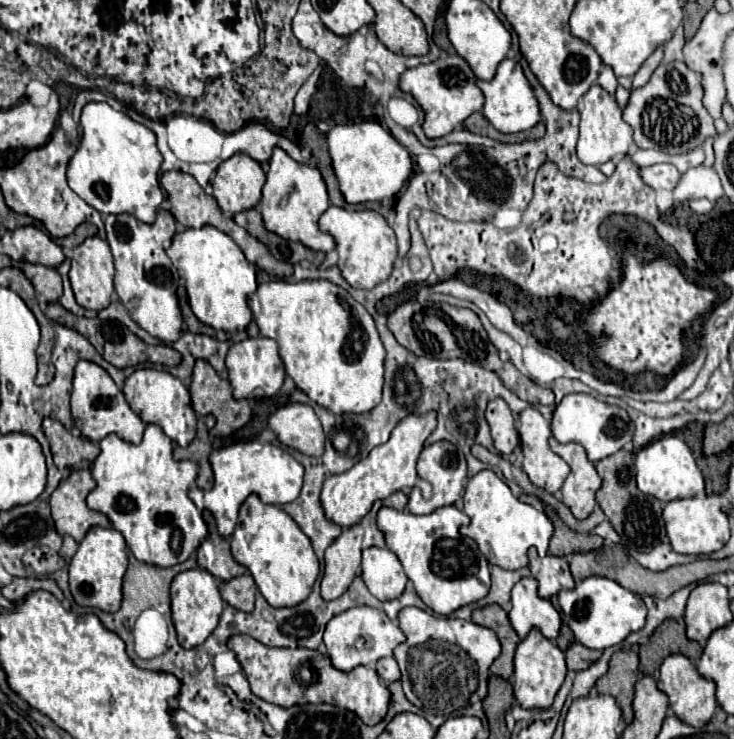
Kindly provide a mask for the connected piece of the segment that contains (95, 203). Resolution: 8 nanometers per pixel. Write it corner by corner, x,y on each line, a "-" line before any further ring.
88,103
82,109
80,125
82,125
82,139
80,139
76,155
72,157
68,165
68,173
66,173
70,189
104,215
130,213
142,223
148,223
148,225
154,223
158,207
164,201
160,181
158,181
158,173
162,167
162,155
156,147
156,135
148,127
132,121
126,113
114,111
108,103

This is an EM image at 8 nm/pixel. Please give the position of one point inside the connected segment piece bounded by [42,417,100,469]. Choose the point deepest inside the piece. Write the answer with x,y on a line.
69,451

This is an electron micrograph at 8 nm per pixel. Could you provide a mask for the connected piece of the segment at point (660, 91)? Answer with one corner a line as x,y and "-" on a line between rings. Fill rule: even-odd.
682,61
662,63
648,85
630,93
624,121
634,129
634,143
640,149
656,149
668,155
688,153
716,135
714,119
702,105
702,75
688,69

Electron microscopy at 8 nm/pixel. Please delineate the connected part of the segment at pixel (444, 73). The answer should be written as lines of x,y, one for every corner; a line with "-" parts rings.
442,55
432,63
406,69
406,73
402,73
402,77
398,79
398,87
402,93
412,95
414,101
424,111
422,131
426,133
428,139
448,135
454,127
462,125
462,121
470,113
482,109
484,105
484,97
482,97
482,91
476,87
476,77
472,69
458,55

